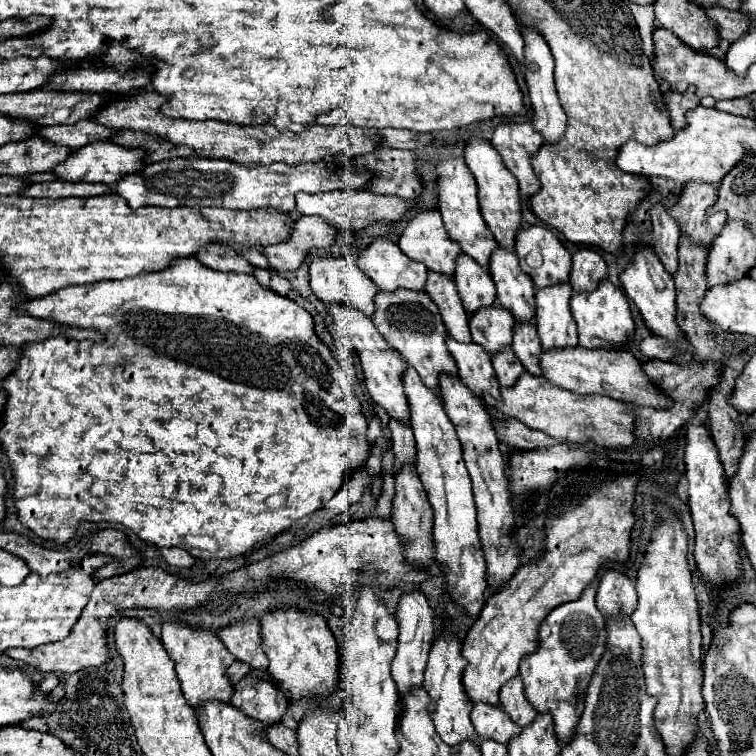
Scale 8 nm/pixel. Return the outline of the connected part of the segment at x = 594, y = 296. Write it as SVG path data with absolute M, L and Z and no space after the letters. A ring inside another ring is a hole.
M601 280L601 284L593 292L573 294L569 304L579 330L579 346L583 348L617 348L625 344L635 332L629 302L623 290L609 280Z

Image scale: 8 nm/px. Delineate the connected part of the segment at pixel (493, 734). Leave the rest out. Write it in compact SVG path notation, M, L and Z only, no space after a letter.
M477 702L473 706L471 722L481 738L491 738L503 744L507 744L509 738L521 732L521 726L513 724L513 720L505 716L505 710L501 706L489 706L485 702Z

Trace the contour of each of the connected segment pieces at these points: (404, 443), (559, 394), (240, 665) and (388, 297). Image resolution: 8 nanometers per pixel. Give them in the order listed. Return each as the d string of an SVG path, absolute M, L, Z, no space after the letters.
M397 418L389 420L389 430L391 430L391 440L393 440L393 452L395 452L395 468L399 468L401 462L415 458L413 432L407 422L401 422Z
M523 372L513 386L501 388L501 400L483 396L485 404L505 416L515 416L525 426L541 430L555 440L583 444L593 440L603 448L629 448L633 446L633 410L625 408L623 402L599 396L599 394L577 394L565 388L549 384L543 376Z
M235 660L231 666L229 666L229 670L227 670L227 676L229 676L229 680L231 680L231 684L237 684L247 672L249 672L251 668L249 668L249 664L245 664L245 662L239 662L239 660Z
M397 288L397 292L377 292L375 304L377 308L371 316L371 322L383 334L387 344L395 348L419 372L421 380L425 380L429 388L433 390L437 388L437 376L441 372L445 374L457 372L455 360L445 346L447 328L441 320L437 304L429 298L429 294L425 294L425 290L413 292Z

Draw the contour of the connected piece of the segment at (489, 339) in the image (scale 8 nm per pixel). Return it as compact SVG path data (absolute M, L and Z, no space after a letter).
M489 306L469 316L473 342L481 344L489 354L499 352L505 344L511 344L513 324L513 314L501 306Z

